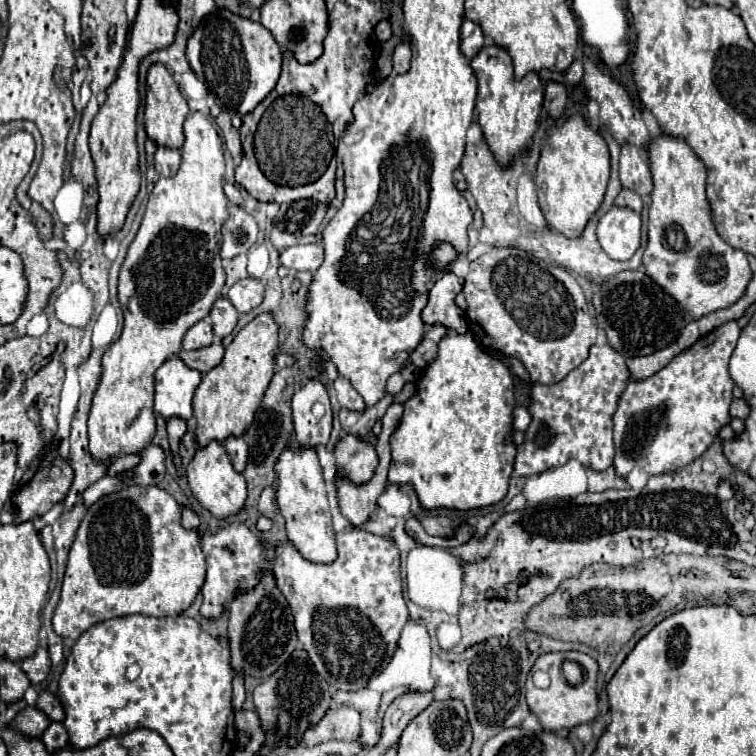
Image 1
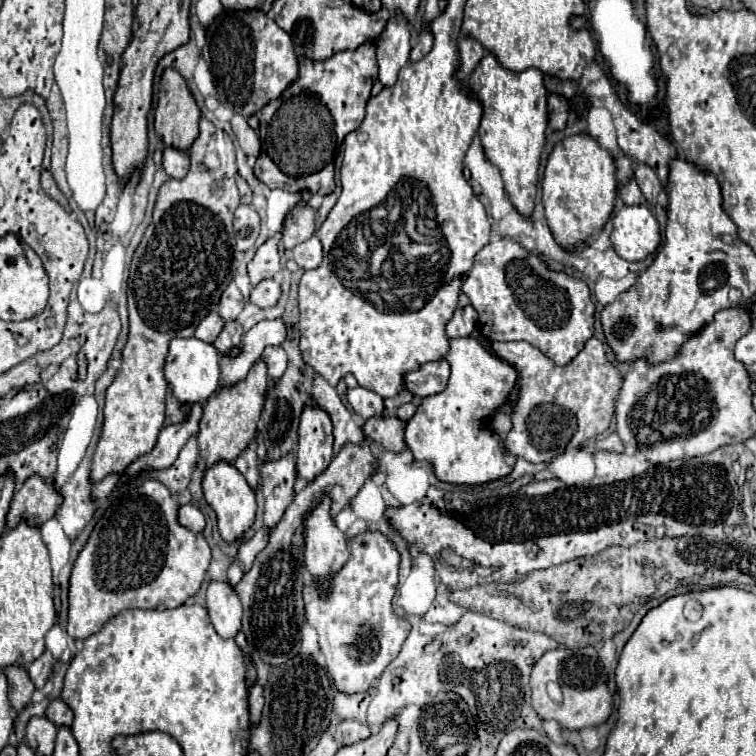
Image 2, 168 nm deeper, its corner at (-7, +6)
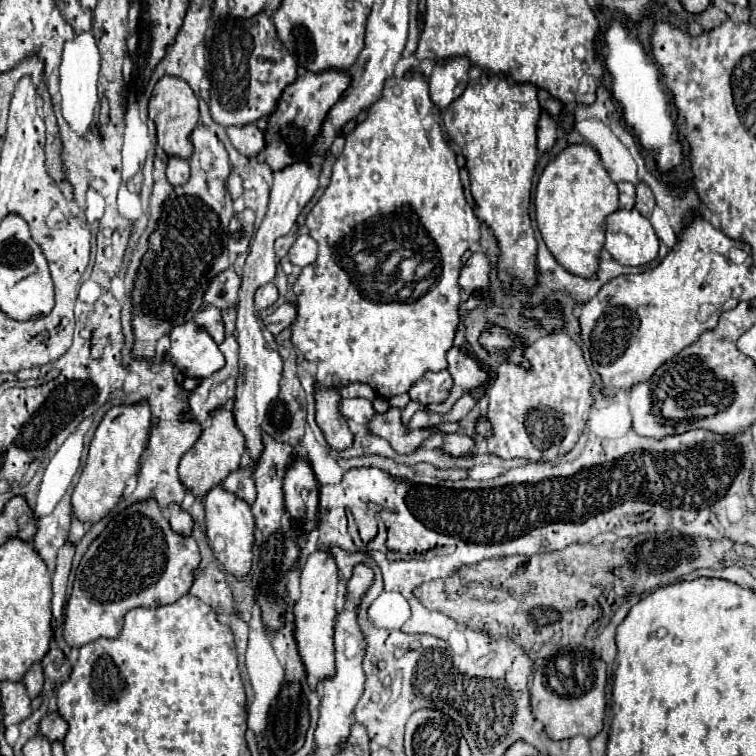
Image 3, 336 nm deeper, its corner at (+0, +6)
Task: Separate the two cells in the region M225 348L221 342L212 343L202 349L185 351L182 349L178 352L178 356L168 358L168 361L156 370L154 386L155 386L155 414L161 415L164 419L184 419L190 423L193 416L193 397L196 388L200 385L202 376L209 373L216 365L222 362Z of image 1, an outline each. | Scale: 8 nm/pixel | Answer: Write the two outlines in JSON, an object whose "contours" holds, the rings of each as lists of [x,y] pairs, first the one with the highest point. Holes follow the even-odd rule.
{"contours":[[[[221,342],[212,343],[202,349],[185,351],[182,349],[178,352],[178,358],[190,369],[195,369],[201,375],[209,373],[216,365],[222,362],[225,348]]],[[[177,356],[168,358],[155,374],[155,414],[166,420],[177,417],[190,423],[194,419],[193,397],[202,376]]]]}

